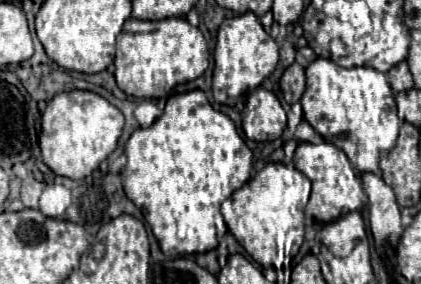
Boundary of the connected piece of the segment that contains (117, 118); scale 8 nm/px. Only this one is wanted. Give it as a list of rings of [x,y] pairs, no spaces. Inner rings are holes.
[[[71,90],[57,94],[42,113],[43,130],[39,136],[41,158],[59,176],[71,180],[87,178],[115,150],[123,122],[123,114],[95,92]]]

